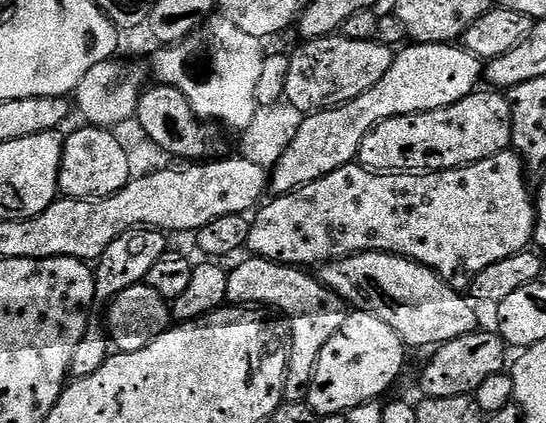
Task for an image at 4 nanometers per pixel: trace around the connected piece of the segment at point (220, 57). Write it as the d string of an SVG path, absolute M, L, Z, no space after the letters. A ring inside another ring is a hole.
M218 17L210 25L215 31L215 38L212 39L212 61L207 70L211 71L207 73L205 79L199 80L188 71L189 58L184 54L183 48L178 45L165 48L166 63L156 64L154 73L152 69L152 75L158 78L155 80L159 84L183 87L184 95L192 99L198 118L213 121L223 128L231 127L237 133L243 133L252 125L254 114L259 109L256 101L256 84L260 78L260 69L264 69L267 52L262 51L263 40L252 37L252 33L244 33L244 29L240 29L230 19Z

